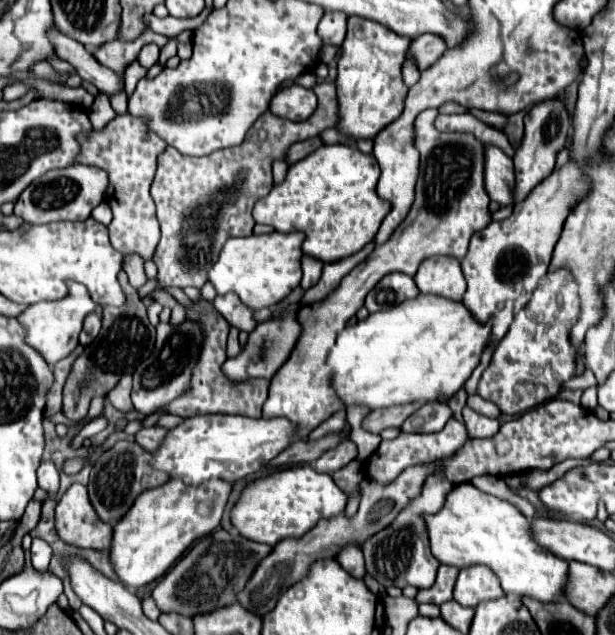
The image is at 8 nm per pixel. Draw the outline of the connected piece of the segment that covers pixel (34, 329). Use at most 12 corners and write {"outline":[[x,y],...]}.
{"outline":[[69,283],[61,301],[29,305],[17,319],[47,365],[77,347],[97,307]]}

